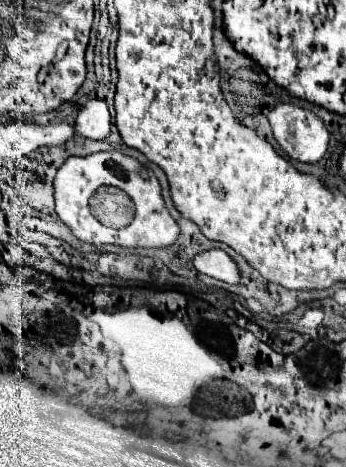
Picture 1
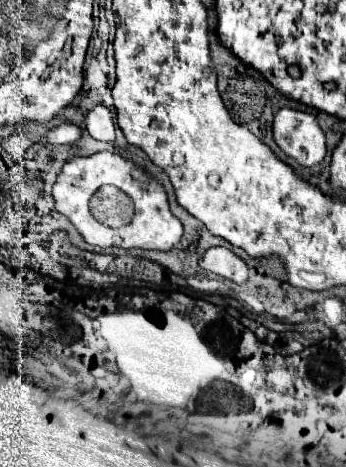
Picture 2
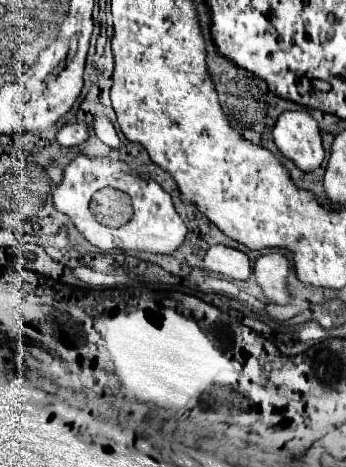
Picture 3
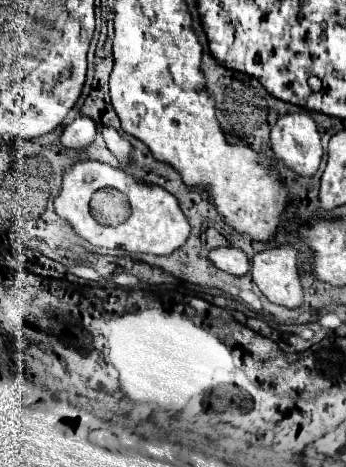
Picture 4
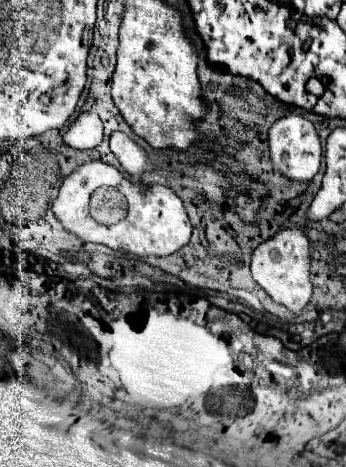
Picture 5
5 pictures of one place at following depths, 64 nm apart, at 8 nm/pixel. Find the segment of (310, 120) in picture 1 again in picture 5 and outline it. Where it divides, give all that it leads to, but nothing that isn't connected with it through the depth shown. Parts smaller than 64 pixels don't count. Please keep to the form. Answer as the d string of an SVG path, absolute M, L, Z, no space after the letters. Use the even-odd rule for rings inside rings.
M288 114L278 118L268 132L268 144L270 144L270 160L274 164L274 168L296 182L310 182L320 168L320 160L322 160L322 148L320 148L320 138L312 126L312 122L308 122L302 116L296 114Z

